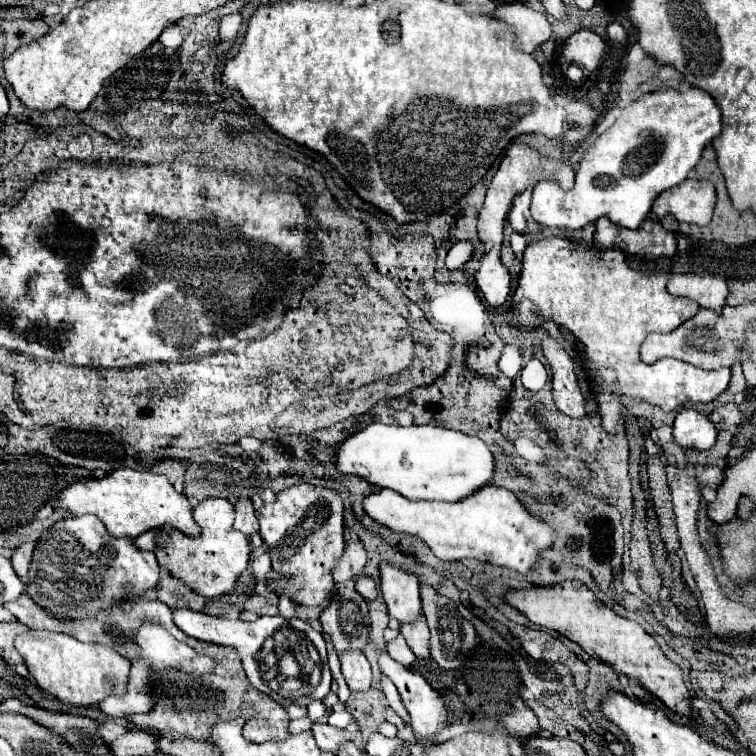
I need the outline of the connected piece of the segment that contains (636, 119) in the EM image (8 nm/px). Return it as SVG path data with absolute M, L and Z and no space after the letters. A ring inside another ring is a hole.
M690 86L686 90L658 88L654 92L648 92L638 100L634 100L630 106L626 106L620 118L606 132L602 132L596 138L596 142L586 150L584 158L580 160L580 168L576 172L576 184L570 190L566 190L560 182L554 180L542 180L534 186L532 206L530 206L532 218L542 226L578 230L588 222L598 220L600 216L608 216L612 218L612 222L636 230L650 214L656 196L684 182L688 178L688 172L700 162L702 150L716 136L720 136L720 132L722 132L722 114L716 100L708 92L696 86Z

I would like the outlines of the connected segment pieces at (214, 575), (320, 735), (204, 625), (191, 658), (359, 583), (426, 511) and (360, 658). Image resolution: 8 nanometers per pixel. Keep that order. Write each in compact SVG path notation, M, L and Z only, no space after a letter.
M208 498L194 508L194 516L202 534L198 538L188 538L180 530L162 526L160 530L148 530L140 534L134 542L140 550L150 550L156 554L158 564L166 566L172 576L180 578L196 594L206 598L218 598L234 592L238 578L244 574L252 544L250 540L230 526L230 516L234 516L234 506L224 498Z
M314 722L314 724L312 724L312 734L314 734L314 738L316 738L316 744L318 744L324 752L336 752L342 742L352 740L358 732L360 732L360 728L358 728L356 722L354 722L354 726L350 726L348 730L336 730L336 728L332 728L330 724L320 724L320 722Z
M176 608L176 610L172 610L172 616L174 616L174 624L176 624L184 634L188 634L188 636L192 636L192 638L198 638L198 640L204 640L204 642L224 644L224 646L236 648L238 654L240 654L240 658L242 658L242 664L244 664L244 670L246 670L248 680L250 680L260 692L270 694L270 698L274 698L274 700L280 702L280 704L288 704L288 698L276 696L274 690L266 688L266 682L262 680L262 674L260 674L260 650L262 650L264 640L272 638L276 630L280 630L280 628L284 628L284 626L292 626L294 630L300 630L300 632L316 646L316 650L318 650L318 654L320 654L320 668L322 668L322 680L320 680L320 684L316 686L316 690L314 690L310 696L304 696L304 698L300 698L300 700L294 700L294 704L304 704L304 706L306 706L306 704L310 704L310 702L316 700L316 698L324 698L324 696L328 694L328 690L330 690L332 676L330 676L330 670L328 670L324 638L322 638L320 632L312 630L308 622L302 622L302 620L298 620L298 618L288 620L288 618L282 618L282 616L260 616L260 618L254 620L254 622L244 622L244 620L228 620L228 618L220 618L220 616L210 616L210 614L194 612L194 610L190 610L190 608Z
M144 622L136 634L134 634L134 644L140 650L140 656L132 660L132 670L128 676L128 688L124 694L120 696L108 696L106 700L102 700L98 704L98 708L106 714L106 716L114 716L114 718L130 718L134 714L146 714L152 710L152 682L156 680L158 674L166 672L166 670L180 670L192 678L204 678L208 674L214 674L216 668L216 660L212 656L200 654L194 648L190 648L188 644L176 640L162 624L158 622Z
M358 574L354 578L354 588L366 598L366 600L374 600L378 596L378 590L376 590L376 584L370 576L364 576L364 574Z
M488 486L478 490L466 502L428 502L408 500L394 490L378 490L364 498L364 510L368 516L394 532L412 534L424 540L430 550L448 562L480 560L492 566L502 566L528 574L540 562L540 554L552 548L556 530L546 520L532 516L524 504L506 488Z
M346 650L340 654L342 674L350 686L350 690L366 690L372 686L372 670L370 662L362 650Z

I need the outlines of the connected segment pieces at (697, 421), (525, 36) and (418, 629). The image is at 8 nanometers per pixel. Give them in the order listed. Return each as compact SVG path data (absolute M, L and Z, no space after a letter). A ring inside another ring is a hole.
M684 408L674 420L674 440L682 448L710 450L716 444L718 430L710 418L702 416L694 408Z
M504 4L494 16L514 28L524 52L534 52L534 48L542 46L552 36L552 26L546 16L524 4Z
M420 614L414 622L400 624L400 634L406 638L408 646L412 648L412 652L418 658L430 658L430 654L428 654L428 638L430 638L430 632L428 632L428 626L426 626L424 614Z

